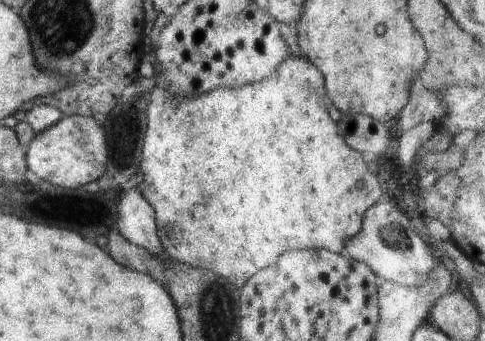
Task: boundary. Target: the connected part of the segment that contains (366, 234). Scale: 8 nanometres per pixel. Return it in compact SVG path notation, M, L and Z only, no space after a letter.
M380 201L366 211L360 233L345 241L342 254L366 263L379 279L400 285L420 285L434 269L438 253L436 249L430 249L418 235L408 223L408 217L396 205L390 201Z

